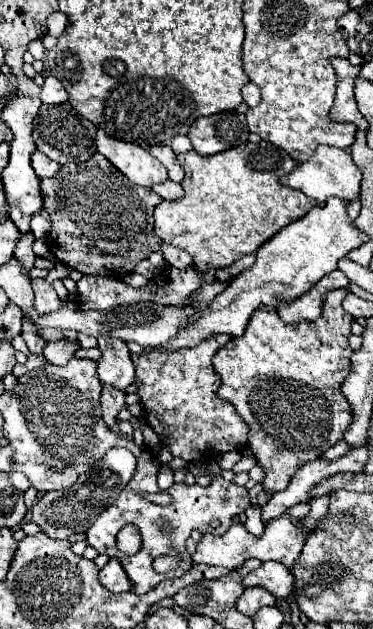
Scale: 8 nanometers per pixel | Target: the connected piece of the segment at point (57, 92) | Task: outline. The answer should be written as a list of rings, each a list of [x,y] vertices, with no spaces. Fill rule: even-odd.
[[[45,76],[45,84],[41,86],[41,100],[45,104],[63,104],[69,100],[69,96],[55,76]]]

